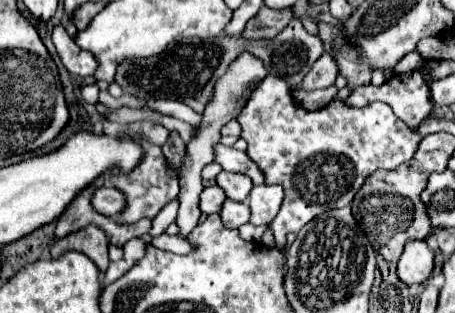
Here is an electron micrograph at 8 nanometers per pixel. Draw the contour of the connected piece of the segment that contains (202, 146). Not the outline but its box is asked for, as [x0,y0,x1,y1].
[176,52,266,238]

